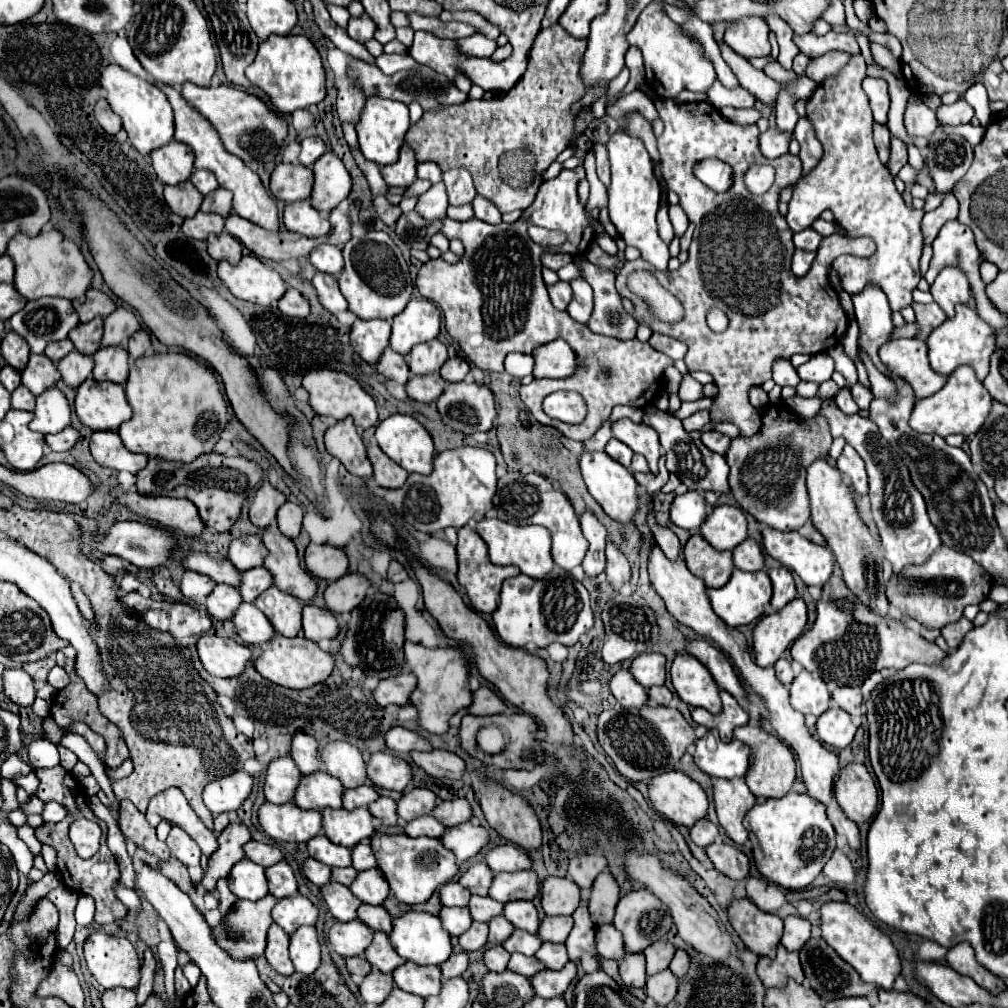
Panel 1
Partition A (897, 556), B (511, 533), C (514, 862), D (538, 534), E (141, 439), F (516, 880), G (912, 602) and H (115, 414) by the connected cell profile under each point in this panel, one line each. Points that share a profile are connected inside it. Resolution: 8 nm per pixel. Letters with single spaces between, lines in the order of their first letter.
A
B D
C
E
F
G
H

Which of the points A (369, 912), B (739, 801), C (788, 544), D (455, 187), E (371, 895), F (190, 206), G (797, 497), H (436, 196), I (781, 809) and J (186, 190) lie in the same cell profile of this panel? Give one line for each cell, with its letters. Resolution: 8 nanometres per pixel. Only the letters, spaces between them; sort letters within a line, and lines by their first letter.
A
B
C
D
E
F J
G
H
I

